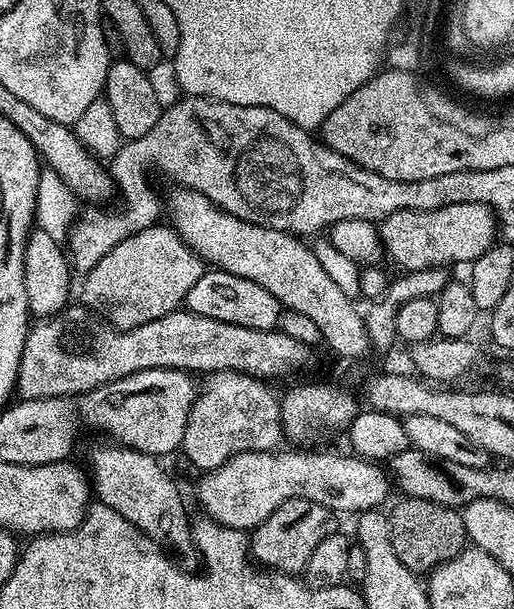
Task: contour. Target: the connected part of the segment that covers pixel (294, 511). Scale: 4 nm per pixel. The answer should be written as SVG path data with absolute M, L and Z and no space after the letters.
M301 498L286 500L286 504L270 512L270 516L266 516L266 520L262 520L262 524L251 531L251 557L261 567L268 566L264 568L269 571L289 576L299 575L299 570L301 573L307 567L310 556L314 556L314 548L318 548L318 544L322 544L322 540L326 540L328 535L333 533L332 518L333 511L327 510L314 500Z

